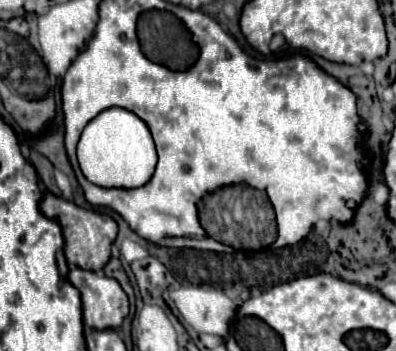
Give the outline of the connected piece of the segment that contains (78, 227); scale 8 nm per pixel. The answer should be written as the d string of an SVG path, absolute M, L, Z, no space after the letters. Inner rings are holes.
M53 193L45 195L45 199L41 201L41 211L45 213L45 217L57 221L59 227L63 229L65 257L69 263L73 265L79 263L81 269L89 269L89 271L99 271L107 265L111 257L111 243L115 241L115 235L117 235L117 223L109 215L101 215L101 213L77 207L73 201L67 201Z

